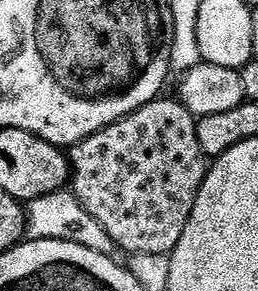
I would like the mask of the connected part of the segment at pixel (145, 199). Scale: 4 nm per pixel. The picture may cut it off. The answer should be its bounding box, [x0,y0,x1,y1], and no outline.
[71,97,207,255]

